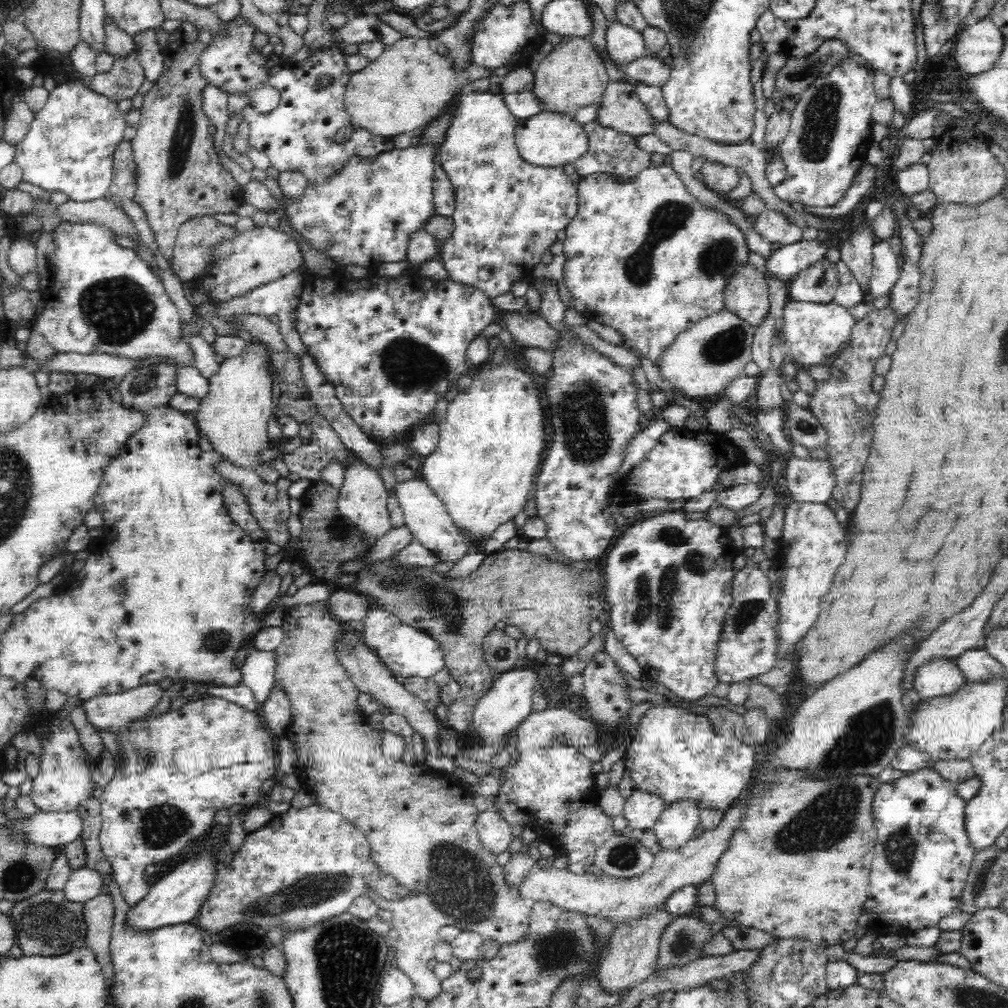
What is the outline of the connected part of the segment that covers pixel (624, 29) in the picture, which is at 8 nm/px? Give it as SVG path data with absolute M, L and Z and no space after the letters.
M620 21L613 22L606 27L606 53L612 63L625 67L646 54L643 34L626 26Z

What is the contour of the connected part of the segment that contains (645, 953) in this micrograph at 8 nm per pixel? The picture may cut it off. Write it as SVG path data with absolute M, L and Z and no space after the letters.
M663 905L658 912L650 914L648 918L642 918L638 922L632 922L630 926L617 926L613 932L610 946L606 948L608 954L602 956L596 973L598 974L599 985L604 991L620 992L630 990L634 985L644 982L656 968L658 959L659 943L662 928L670 924L672 918L665 912Z

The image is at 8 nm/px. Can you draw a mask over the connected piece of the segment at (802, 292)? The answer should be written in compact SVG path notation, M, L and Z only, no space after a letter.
M822 258L788 282L788 298L796 302L831 303L837 287L836 265Z

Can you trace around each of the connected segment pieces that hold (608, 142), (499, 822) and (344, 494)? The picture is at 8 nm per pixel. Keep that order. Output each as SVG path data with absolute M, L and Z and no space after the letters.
M589 122L585 127L585 133L588 135L588 150L579 159L573 162L575 172L579 176L588 176L594 173L608 174L617 181L624 182L634 180L636 174L647 169L648 165L653 164L651 154L638 149L634 137L620 131L605 127L599 122Z
M496 809L479 812L475 820L475 829L484 849L497 856L506 855L506 850L513 841L512 827L502 815L498 815Z
M351 460L344 466L344 484L339 488L337 500L342 516L355 526L364 540L371 546L382 540L392 528L388 509L386 509L386 487L381 476L371 470L362 460Z

